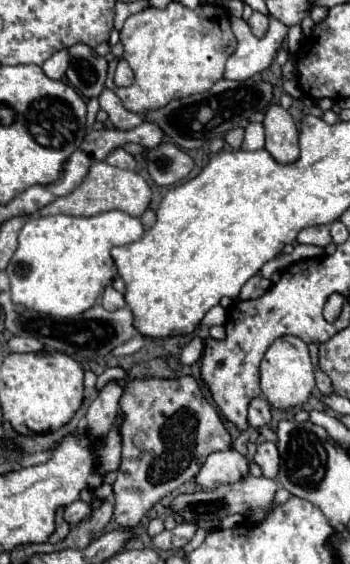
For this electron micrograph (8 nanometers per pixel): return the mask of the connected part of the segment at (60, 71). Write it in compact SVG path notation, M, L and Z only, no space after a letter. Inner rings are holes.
M58 51L54 53L44 65L42 65L42 71L50 77L50 79L62 79L66 69L70 65L70 55L68 51Z

